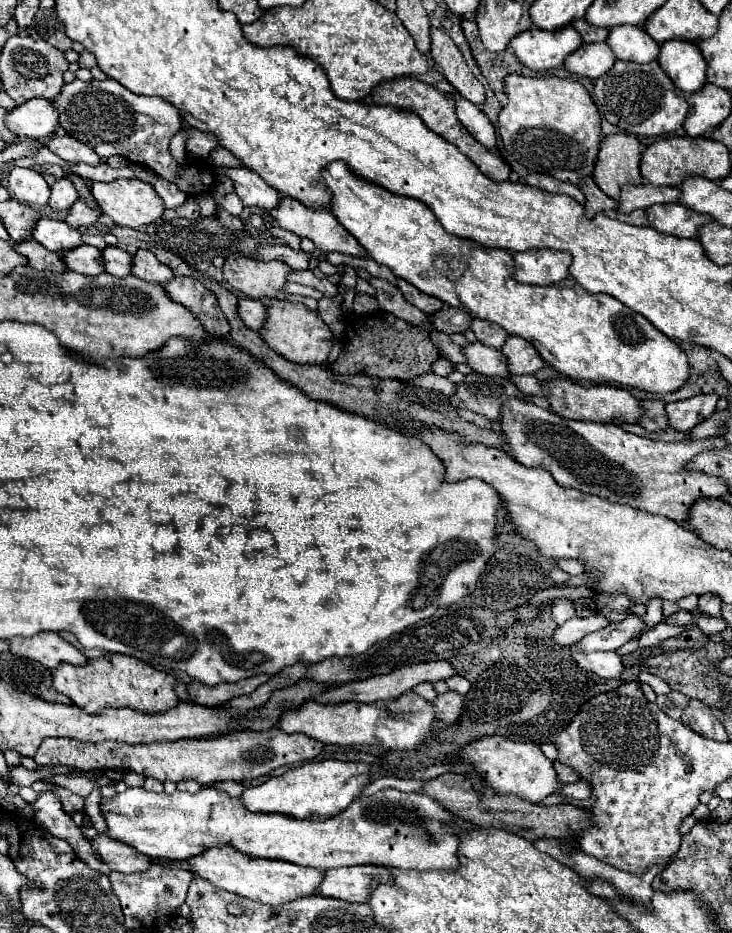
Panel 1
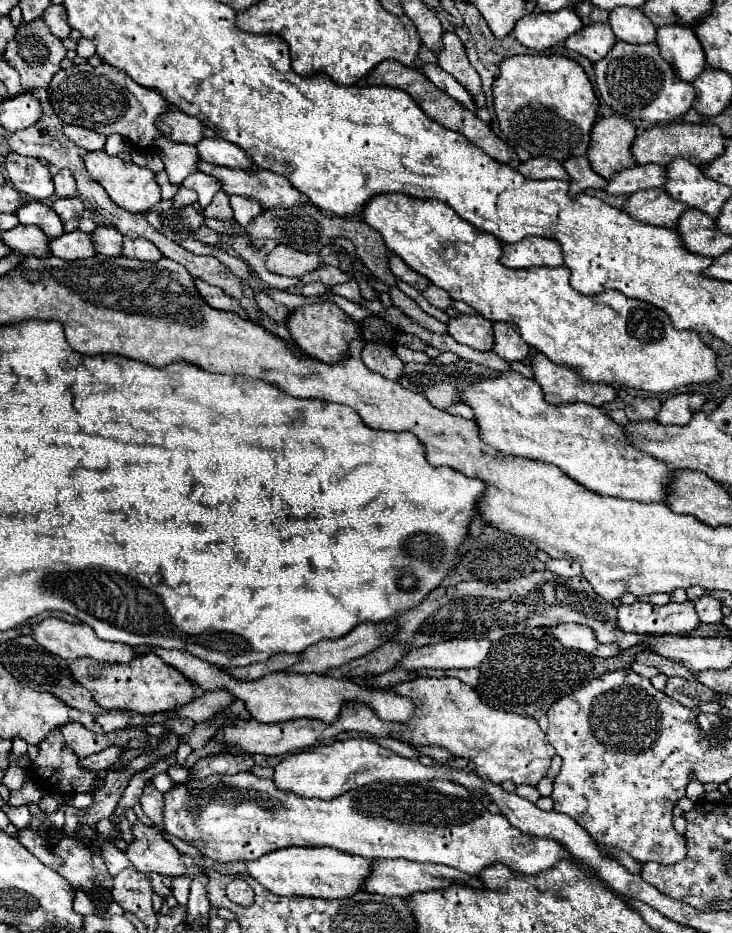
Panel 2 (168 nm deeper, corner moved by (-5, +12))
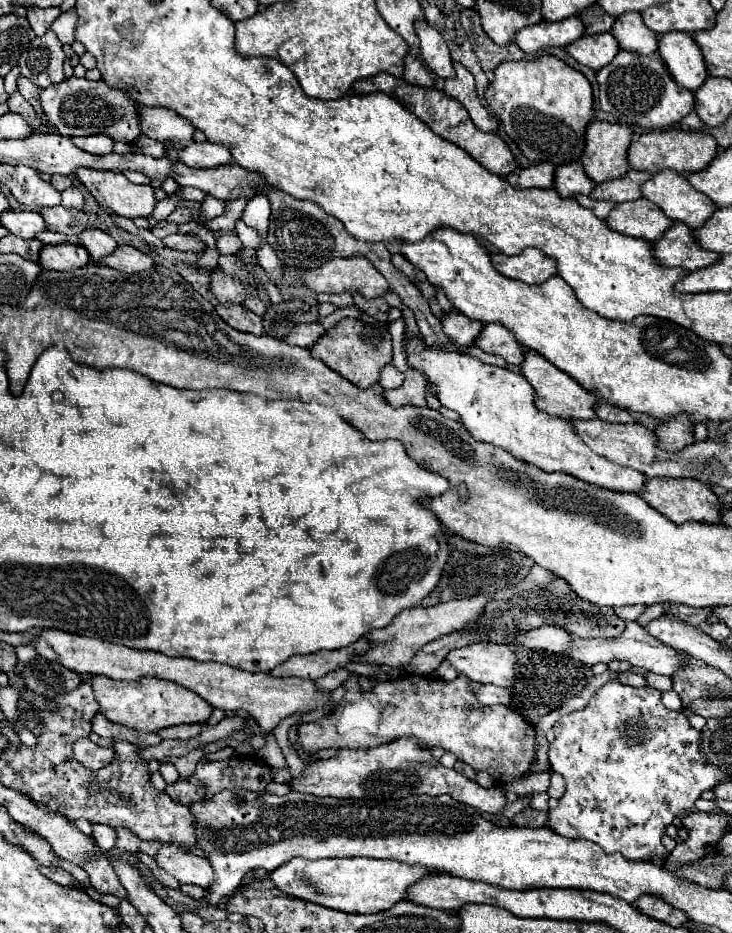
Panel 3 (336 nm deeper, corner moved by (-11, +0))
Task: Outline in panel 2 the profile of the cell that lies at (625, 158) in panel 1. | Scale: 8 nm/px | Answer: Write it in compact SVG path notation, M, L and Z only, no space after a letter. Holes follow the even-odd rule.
M607 116L593 124L587 160L599 176L609 180L613 174L635 166L631 144L635 126L621 116Z

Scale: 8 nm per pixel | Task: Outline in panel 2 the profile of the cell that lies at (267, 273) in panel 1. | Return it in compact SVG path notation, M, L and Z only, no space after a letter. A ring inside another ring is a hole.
M275 246L273 252L267 258L267 268L273 274L281 276L293 276L301 278L303 274L317 270L323 266L323 260L319 254L305 254L305 252L295 252L287 246Z

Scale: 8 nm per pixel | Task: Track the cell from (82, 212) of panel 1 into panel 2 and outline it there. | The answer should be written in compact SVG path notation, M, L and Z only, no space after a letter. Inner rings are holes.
M57 198L51 208L59 218L63 218L63 222L69 218L79 218L83 214L81 198Z

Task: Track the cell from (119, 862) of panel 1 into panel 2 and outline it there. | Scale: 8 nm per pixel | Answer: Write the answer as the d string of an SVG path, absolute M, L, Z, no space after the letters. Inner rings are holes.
M135 824L133 826L135 840L127 846L125 854L133 862L139 872L145 874L161 874L161 876L181 876L185 874L185 864L181 860L181 852L163 838L157 826Z

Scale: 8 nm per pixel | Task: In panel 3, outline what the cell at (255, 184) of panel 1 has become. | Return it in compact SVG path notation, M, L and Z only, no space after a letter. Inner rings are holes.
M193 142L181 152L181 162L185 162L187 166L193 166L193 168L227 166L227 164L231 164L231 154L221 144L211 144L211 142L197 144L197 142Z

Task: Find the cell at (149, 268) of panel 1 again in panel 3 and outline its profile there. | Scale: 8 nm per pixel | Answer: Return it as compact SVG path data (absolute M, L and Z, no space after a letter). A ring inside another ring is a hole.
M119 246L113 254L109 254L103 260L103 264L111 266L115 270L121 270L121 272L135 274L135 272L153 268L153 258L149 254L133 248L133 246Z

